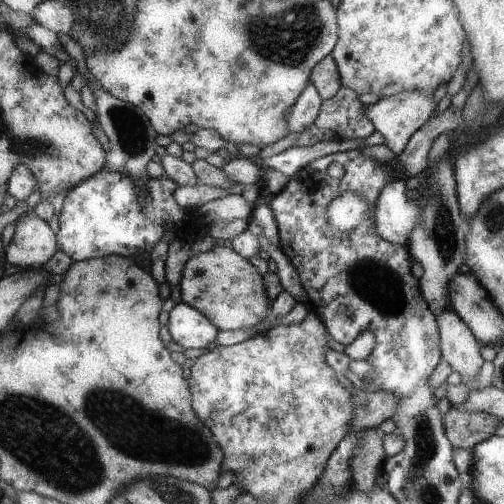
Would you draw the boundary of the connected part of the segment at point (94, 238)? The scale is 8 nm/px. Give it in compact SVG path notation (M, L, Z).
M102 169L68 191L58 215L58 244L62 252L73 261L102 259L112 255L134 259L144 252L151 253L154 246L168 234L168 224L175 225L174 230L170 229L172 238L188 243L208 234L208 224L200 220L197 210L186 210L174 200L176 181L167 175L150 177L145 186L142 191L131 176Z

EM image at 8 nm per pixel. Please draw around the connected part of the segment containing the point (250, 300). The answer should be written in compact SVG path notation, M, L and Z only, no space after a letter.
M212 247L210 251L198 253L194 258L186 261L182 278L179 282L181 301L193 305L198 312L205 313L218 330L244 330L260 324L270 312L273 298L269 296L265 287L264 276L254 267L248 259L240 253L234 252L233 248Z

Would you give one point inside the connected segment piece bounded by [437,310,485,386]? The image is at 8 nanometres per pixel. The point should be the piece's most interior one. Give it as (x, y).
(460, 350)

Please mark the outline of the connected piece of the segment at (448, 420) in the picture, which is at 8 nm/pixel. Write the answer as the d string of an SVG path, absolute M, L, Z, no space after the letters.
M456 405L451 406L445 418L447 436L455 449L471 450L482 441L498 434L502 423L502 419L488 413L469 413Z

